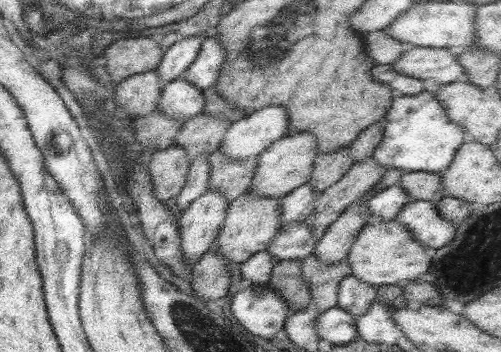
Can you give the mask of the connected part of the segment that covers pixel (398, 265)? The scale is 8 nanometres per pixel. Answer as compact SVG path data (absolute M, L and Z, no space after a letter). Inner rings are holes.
M394 221L370 222L359 231L345 256L350 275L374 286L404 284L418 279L430 268L430 251L424 248L408 231L406 226Z

